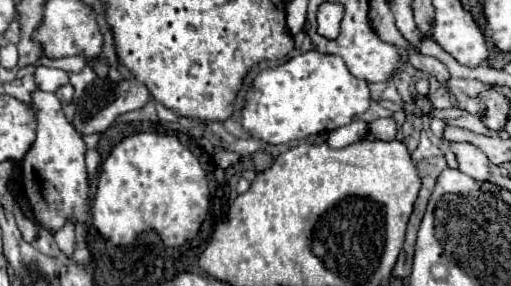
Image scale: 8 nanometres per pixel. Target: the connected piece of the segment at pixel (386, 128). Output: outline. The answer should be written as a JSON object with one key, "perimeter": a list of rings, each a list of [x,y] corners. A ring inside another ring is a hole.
{"perimeter":[[[382,117],[382,119],[376,119],[368,125],[368,133],[374,137],[374,139],[384,139],[384,141],[390,141],[396,137],[398,133],[398,123],[394,121],[394,117]]]}

